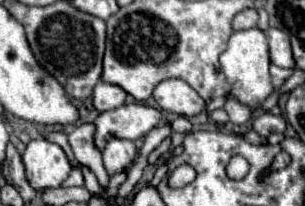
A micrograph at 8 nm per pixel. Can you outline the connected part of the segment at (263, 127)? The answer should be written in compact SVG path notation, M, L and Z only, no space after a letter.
M262 113L254 119L252 123L252 129L258 133L258 135L264 135L268 137L270 133L284 133L286 129L286 119L282 115L272 115L272 113Z

